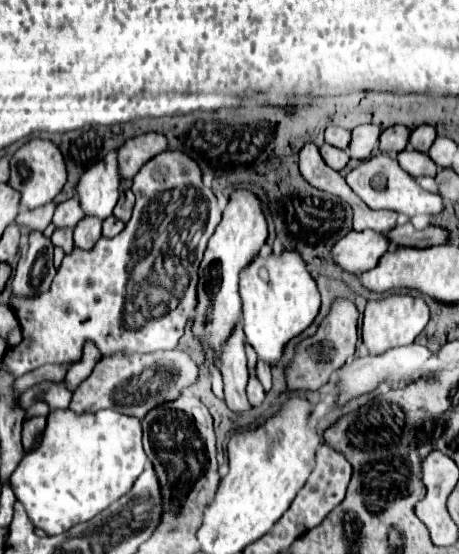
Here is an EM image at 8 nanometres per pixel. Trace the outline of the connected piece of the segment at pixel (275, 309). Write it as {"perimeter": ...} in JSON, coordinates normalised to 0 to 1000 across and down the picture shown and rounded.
{"perimeter":[[[619,451],[606,462],[562,458],[523,495],[523,538],[536,614],[580,657],[606,650],[623,617],[671,592],[697,560],[688,509],[645,451]]]}

